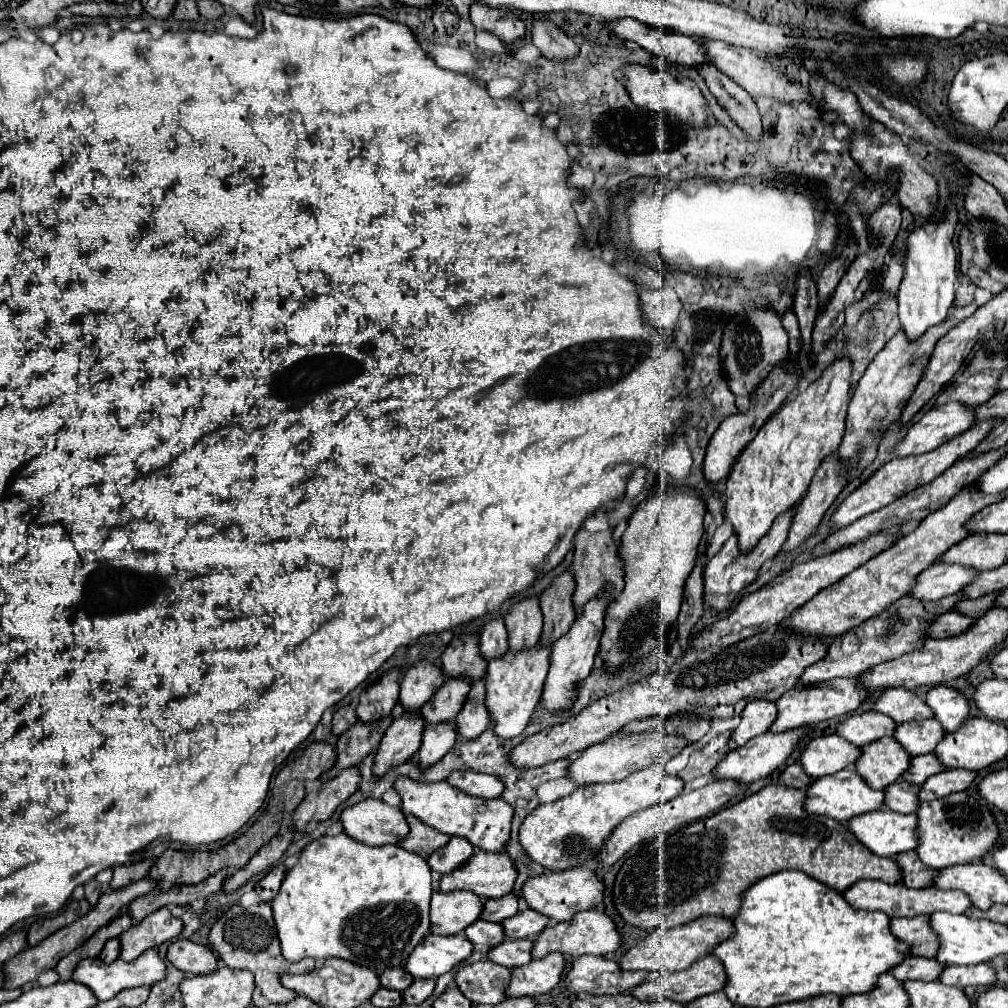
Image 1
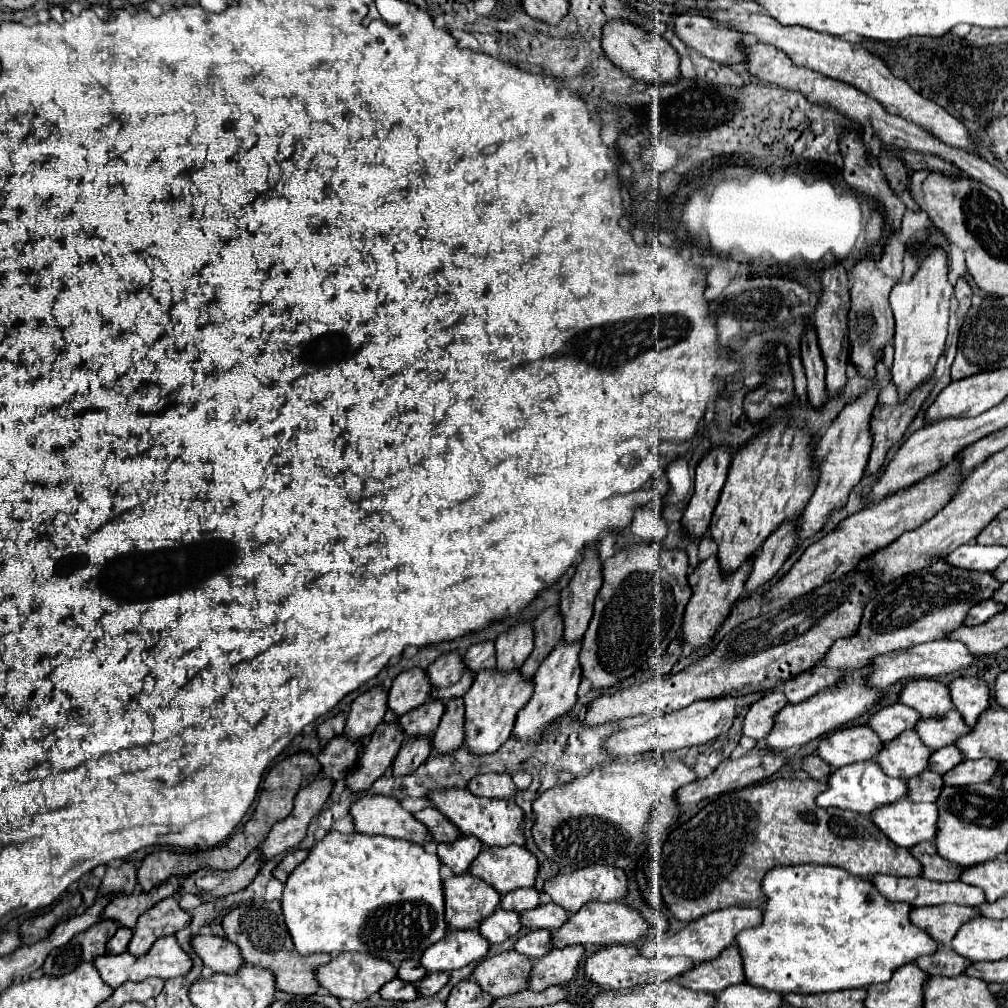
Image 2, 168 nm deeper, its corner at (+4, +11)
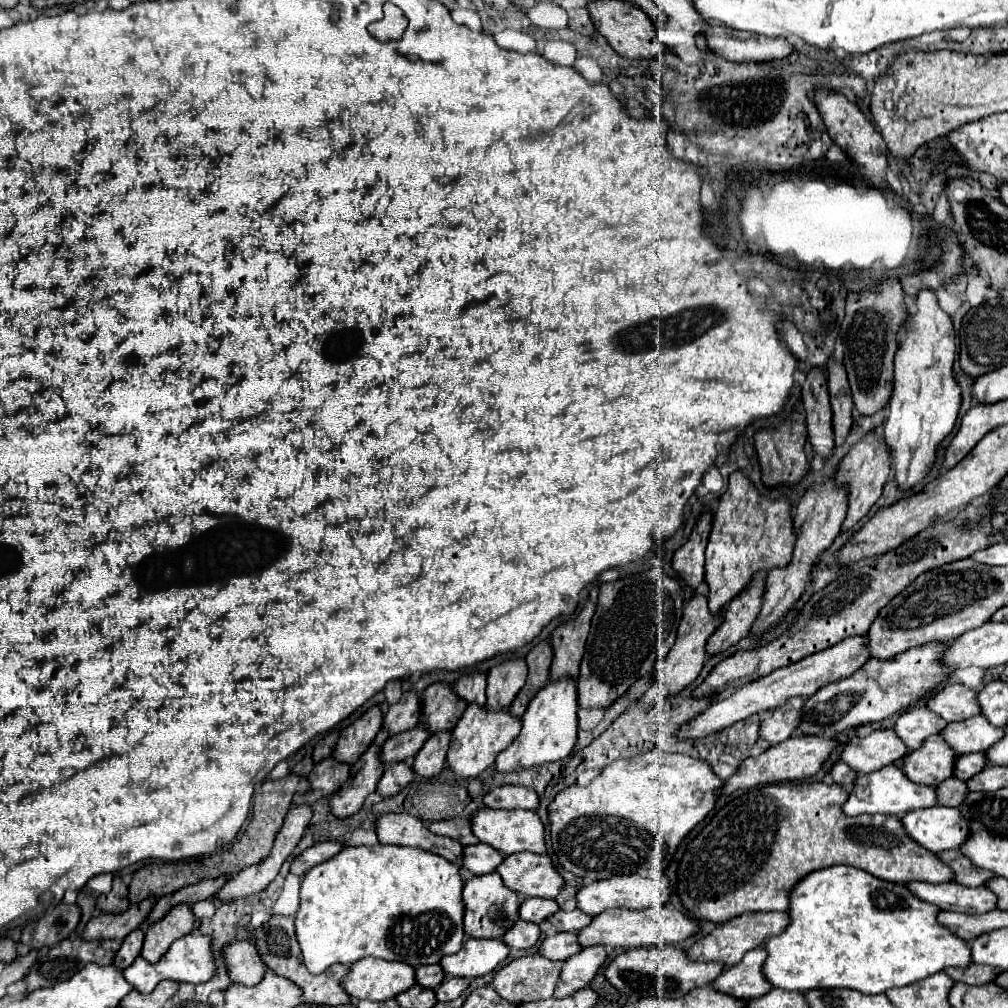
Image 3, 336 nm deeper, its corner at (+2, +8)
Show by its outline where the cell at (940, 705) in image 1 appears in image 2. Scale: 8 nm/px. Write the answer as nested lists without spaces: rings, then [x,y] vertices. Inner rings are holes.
[[[957,677],[949,685],[953,707],[961,713],[969,727],[975,725],[977,717],[989,707],[989,689],[979,677]]]

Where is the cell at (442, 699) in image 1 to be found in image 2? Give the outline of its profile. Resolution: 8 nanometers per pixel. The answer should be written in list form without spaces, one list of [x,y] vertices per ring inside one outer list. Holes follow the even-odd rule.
[[[431,699],[419,709],[413,709],[411,713],[405,713],[399,717],[399,725],[407,735],[429,735],[437,729],[445,705],[439,699]]]

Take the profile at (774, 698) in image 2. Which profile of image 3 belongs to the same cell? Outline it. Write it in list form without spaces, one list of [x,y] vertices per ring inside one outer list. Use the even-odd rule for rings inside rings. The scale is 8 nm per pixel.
[[[793,698],[789,706],[773,710],[761,722],[759,736],[771,744],[779,744],[779,742],[791,738],[801,720],[801,708],[803,708],[803,700]]]

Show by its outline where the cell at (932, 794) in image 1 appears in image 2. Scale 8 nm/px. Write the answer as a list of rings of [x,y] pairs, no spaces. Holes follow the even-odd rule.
[[[963,759],[963,765],[951,769],[951,773],[943,775],[945,785],[971,785],[989,781],[991,775],[997,771],[997,761],[991,759]]]

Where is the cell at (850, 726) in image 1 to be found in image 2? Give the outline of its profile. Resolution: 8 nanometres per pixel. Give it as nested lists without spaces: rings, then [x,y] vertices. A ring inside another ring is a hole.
[[[893,703],[893,705],[885,705],[877,713],[873,713],[867,725],[877,733],[877,737],[881,741],[891,741],[905,729],[913,729],[919,719],[921,719],[921,715],[915,709],[901,705],[901,703]]]

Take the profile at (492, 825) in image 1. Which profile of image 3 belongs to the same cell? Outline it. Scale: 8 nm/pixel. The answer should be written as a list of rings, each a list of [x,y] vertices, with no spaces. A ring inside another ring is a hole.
[[[483,808],[479,810],[475,816],[471,816],[471,822],[473,822],[473,834],[493,846],[495,850],[503,852],[503,854],[517,854],[517,852],[535,852],[535,854],[545,854],[547,848],[545,848],[545,828],[543,828],[543,822],[539,820],[537,812],[531,812],[531,810],[489,810],[489,808]]]

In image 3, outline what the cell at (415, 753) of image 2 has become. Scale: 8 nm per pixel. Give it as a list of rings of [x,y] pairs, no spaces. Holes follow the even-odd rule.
[[[389,764],[377,784],[377,792],[383,798],[399,794],[413,780],[413,770],[409,764]]]

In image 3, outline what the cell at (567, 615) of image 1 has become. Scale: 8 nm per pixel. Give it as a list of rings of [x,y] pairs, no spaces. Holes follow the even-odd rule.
[[[539,642],[525,658],[527,662],[527,668],[529,668],[529,674],[527,674],[527,682],[525,686],[521,688],[521,692],[517,694],[517,698],[513,700],[511,704],[511,716],[517,716],[521,718],[527,704],[531,702],[531,698],[547,684],[549,680],[549,666],[551,666],[551,660],[553,660],[553,650],[551,650],[551,644],[549,642]]]

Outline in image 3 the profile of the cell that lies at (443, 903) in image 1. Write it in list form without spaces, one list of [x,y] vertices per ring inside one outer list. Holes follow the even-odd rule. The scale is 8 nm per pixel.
[[[497,872],[475,876],[473,880],[465,882],[463,900],[465,900],[465,934],[471,938],[497,938],[499,940],[519,920],[517,912],[519,912],[521,900],[517,892],[505,888]]]

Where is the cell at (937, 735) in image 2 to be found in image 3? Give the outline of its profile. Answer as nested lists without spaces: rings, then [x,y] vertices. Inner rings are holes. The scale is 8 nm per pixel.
[[[973,716],[963,722],[949,724],[941,736],[949,740],[955,752],[971,754],[971,752],[985,752],[993,744],[1003,738],[1003,728],[997,728],[985,720],[985,716]]]

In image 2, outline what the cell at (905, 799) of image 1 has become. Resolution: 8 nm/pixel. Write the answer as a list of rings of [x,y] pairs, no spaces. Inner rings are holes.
[[[925,769],[919,777],[907,779],[907,799],[909,801],[935,801],[943,787],[941,775]]]

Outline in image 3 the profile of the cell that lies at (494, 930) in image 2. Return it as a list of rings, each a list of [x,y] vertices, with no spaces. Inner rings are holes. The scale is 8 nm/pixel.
[[[519,920],[503,938],[503,942],[511,948],[517,948],[517,950],[527,950],[531,946],[535,946],[535,942],[539,940],[541,936],[541,930],[537,924],[531,924],[531,922],[523,922]]]

